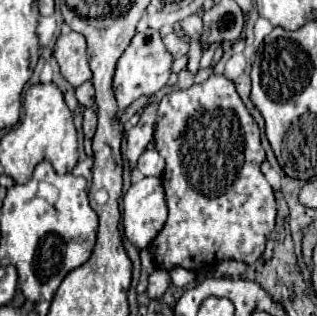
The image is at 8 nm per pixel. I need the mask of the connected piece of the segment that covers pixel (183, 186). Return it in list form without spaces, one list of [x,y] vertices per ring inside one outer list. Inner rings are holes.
[[[211,74],[203,84],[193,84],[187,90],[165,94],[157,110],[155,150],[165,158],[163,186],[169,208],[169,218],[149,250],[155,264],[163,270],[185,268],[195,274],[217,266],[223,260],[255,264],[265,250],[265,244],[275,228],[277,204],[273,190],[259,170],[265,150],[259,142],[259,126],[241,102],[233,82],[221,74]]]

